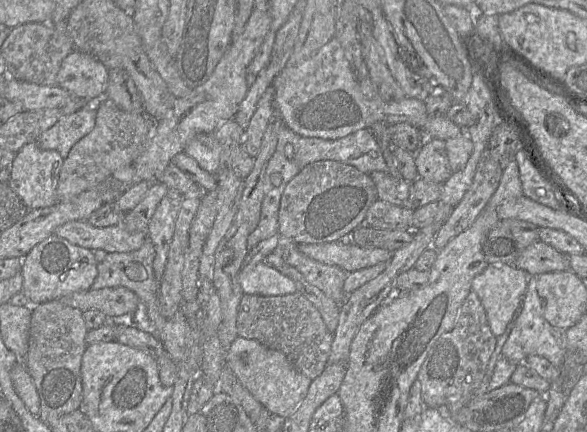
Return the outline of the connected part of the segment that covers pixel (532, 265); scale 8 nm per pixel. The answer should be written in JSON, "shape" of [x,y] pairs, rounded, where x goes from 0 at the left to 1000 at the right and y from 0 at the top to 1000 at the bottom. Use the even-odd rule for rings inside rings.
{"shape":[[[920,556],[901,567],[874,613],[903,637],[971,625],[968,590]]]}

